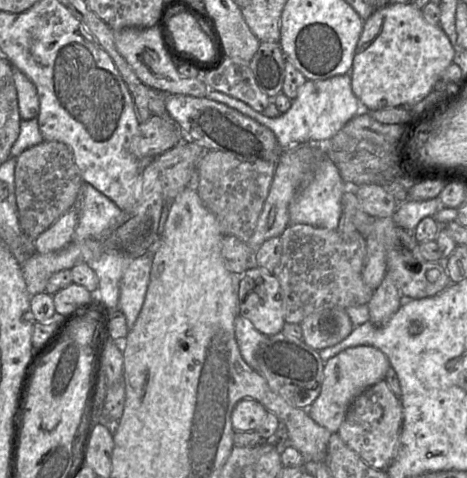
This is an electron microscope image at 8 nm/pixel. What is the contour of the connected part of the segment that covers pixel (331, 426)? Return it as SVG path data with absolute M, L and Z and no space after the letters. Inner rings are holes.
M360 345L338 353L325 362L321 392L308 408L309 416L330 433L337 433L353 400L369 387L385 379L390 367L386 355L373 346Z

